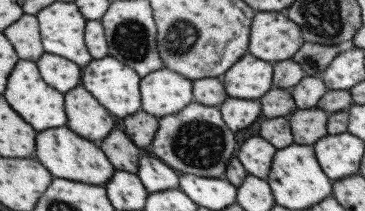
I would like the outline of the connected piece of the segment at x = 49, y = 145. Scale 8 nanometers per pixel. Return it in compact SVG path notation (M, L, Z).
M65 126L49 128L35 136L35 158L39 160L39 164L43 164L43 168L51 172L51 176L65 180L79 180L83 184L105 184L113 174L113 168L103 156L103 152L99 152L95 144L83 140Z

